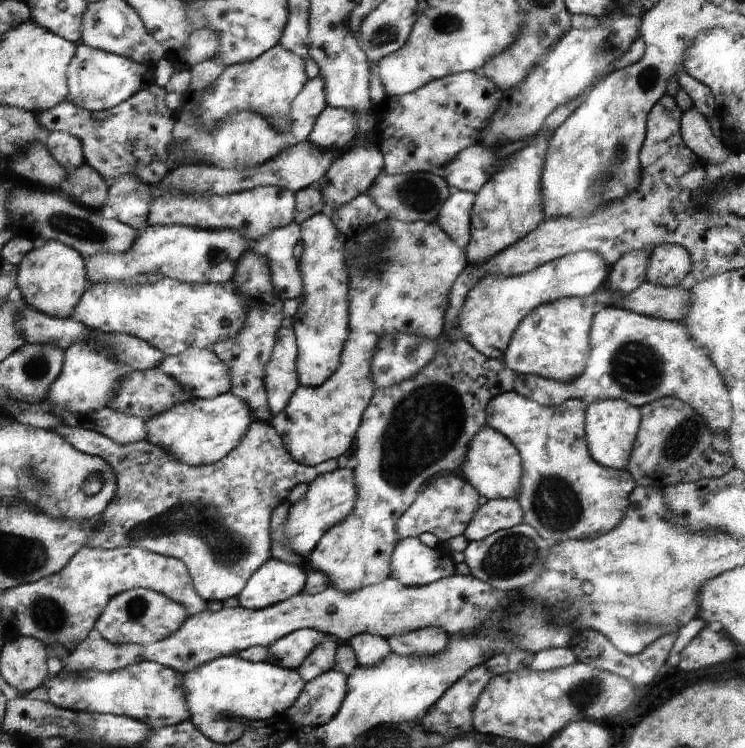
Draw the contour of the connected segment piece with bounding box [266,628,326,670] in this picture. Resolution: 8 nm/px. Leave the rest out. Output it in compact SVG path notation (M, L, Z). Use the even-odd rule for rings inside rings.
M304 628L279 638L274 645L268 646L266 661L276 663L290 670L297 670L326 635L316 629Z

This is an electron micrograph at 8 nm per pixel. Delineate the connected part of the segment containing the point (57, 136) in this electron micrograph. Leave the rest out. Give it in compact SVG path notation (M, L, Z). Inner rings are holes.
M52 131L45 146L50 155L65 170L76 169L78 166L86 163L83 156L82 144L70 134Z

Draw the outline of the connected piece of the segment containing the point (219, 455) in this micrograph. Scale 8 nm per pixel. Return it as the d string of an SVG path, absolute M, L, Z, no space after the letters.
M228 392L214 399L196 399L190 398L186 403L176 406L175 409L168 410L160 416L153 417L146 421L147 442L163 447L169 454L175 456L181 462L188 465L210 465L223 461L228 454L232 453L236 446L247 435L247 430L251 427L252 422L256 419L251 408L243 402L238 396Z

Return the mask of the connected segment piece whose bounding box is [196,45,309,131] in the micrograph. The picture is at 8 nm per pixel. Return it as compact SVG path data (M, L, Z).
M280 45L274 46L253 62L228 66L225 69L219 81L200 100L196 112L199 125L209 129L213 125L219 125L220 121L224 121L233 113L253 111L263 115L278 131L287 131L292 122L289 119L291 103L308 80L306 60L283 50Z

